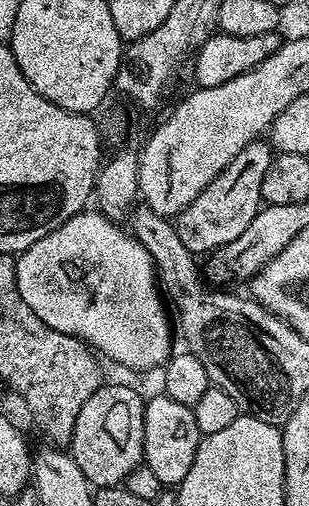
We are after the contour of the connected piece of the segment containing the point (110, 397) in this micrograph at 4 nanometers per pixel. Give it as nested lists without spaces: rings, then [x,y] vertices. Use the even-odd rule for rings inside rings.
[[[123,383],[101,386],[77,413],[69,452],[92,488],[117,487],[126,484],[129,473],[143,463],[145,421],[143,420],[144,396],[139,396]]]

